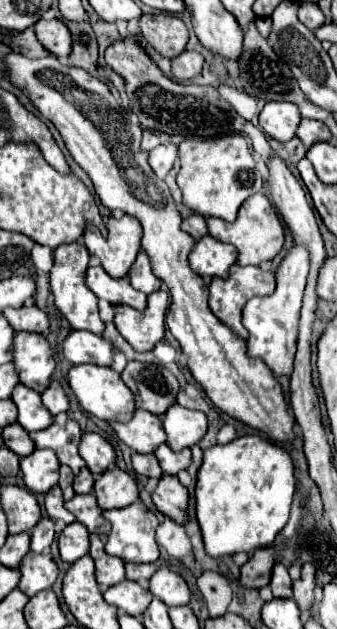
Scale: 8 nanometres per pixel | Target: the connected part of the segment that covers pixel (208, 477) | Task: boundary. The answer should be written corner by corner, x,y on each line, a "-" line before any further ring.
241,436
229,444
215,444
205,450
203,464
197,472
195,484
195,512
205,544
205,552
211,558
233,556
237,552
255,552
269,546
281,528
289,520
295,494
295,474
291,456
277,444
261,436

